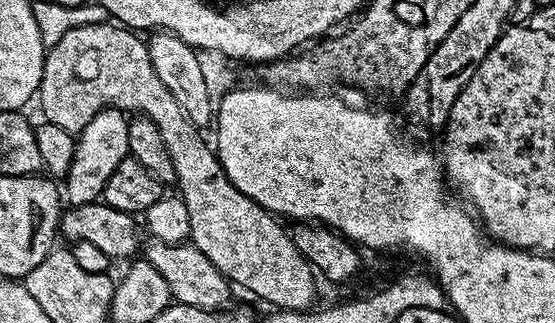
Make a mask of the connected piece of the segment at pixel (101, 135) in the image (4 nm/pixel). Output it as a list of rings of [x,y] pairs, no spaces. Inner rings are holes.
[[[104,108],[77,135],[74,161],[64,177],[64,198],[71,207],[97,203],[101,199],[111,174],[118,168],[118,163],[128,156],[128,121],[121,109]]]

